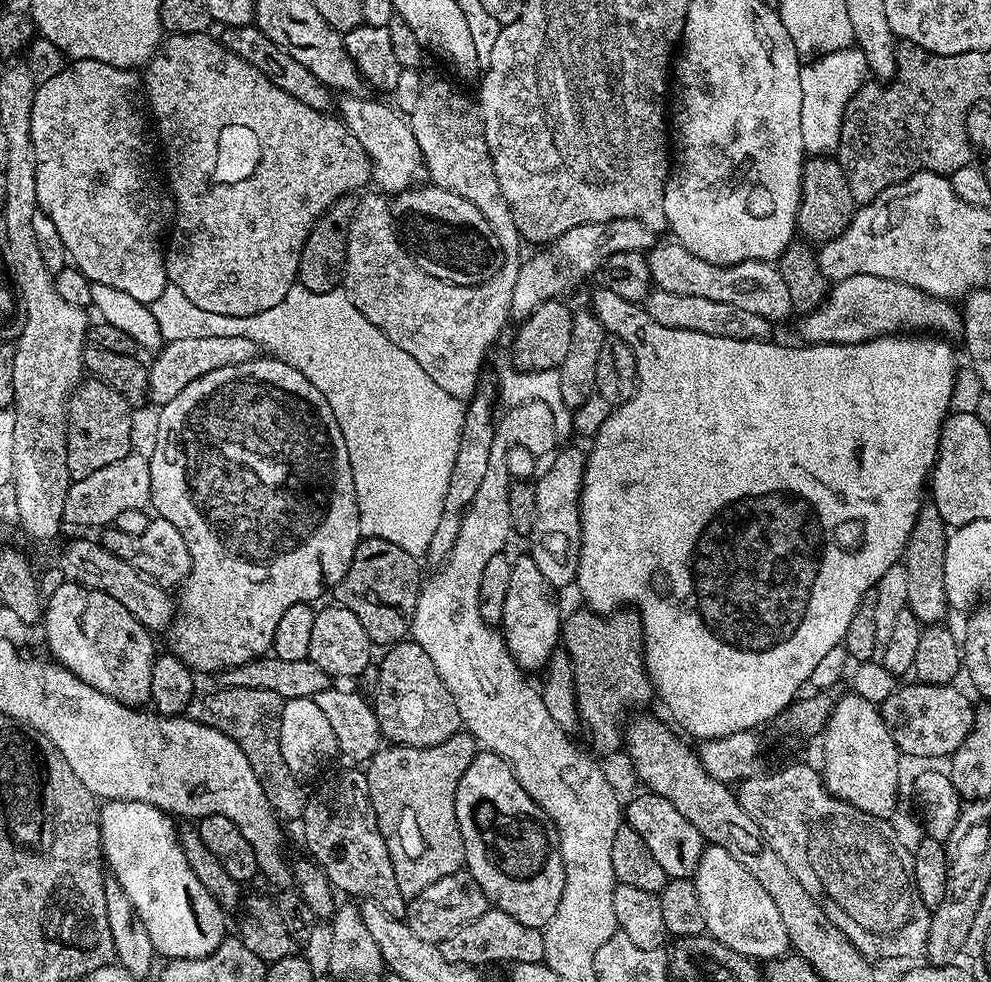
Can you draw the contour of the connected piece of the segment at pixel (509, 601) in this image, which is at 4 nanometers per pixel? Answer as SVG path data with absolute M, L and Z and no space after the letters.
M531 555L515 557L512 560L510 587L506 594L506 607L502 610L502 635L514 662L525 673L533 674L548 664L552 651L562 640L562 612L556 605L557 593L552 585L542 578L542 570L534 566Z

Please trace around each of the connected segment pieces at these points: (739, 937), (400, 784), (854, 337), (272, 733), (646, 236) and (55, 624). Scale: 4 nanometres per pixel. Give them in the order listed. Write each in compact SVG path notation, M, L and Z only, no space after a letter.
M708 844L705 847L696 867L694 883L698 890L698 902L702 902L707 935L722 942L722 946L730 946L730 950L747 956L753 962L779 960L789 951L786 926L782 926L774 898L762 890L746 866L742 866L738 858L726 854L722 846Z
M456 732L438 746L415 748L405 744L381 747L367 761L369 800L377 815L394 866L398 889L407 898L420 896L438 878L465 867L462 830L456 821L454 798L462 774L472 765L478 745L469 732Z
M854 274L854 278L835 281L824 301L797 320L800 321L796 332L804 344L861 344L878 336L903 332L953 338L962 332L962 312L953 301L939 300L906 282L894 282L874 274Z
M219 687L200 704L198 719L200 723L214 730L222 730L246 754L250 767L254 769L254 778L266 790L266 798L273 812L281 821L299 821L303 814L306 799L302 780L290 772L282 758L279 731L282 725L282 710L285 701L274 690L250 690L249 688Z
M614 218L610 222L590 222L582 226L574 226L574 230L566 230L551 245L549 252L540 252L537 256L532 256L529 260L525 259L520 265L518 282L514 282L514 298L512 299L512 316L523 318L529 316L538 306L547 300L559 300L567 297L567 292L572 292L592 271L599 269L610 254L619 252L643 252L656 247L658 234L646 226L646 222L638 222L634 218Z
M65 582L58 586L54 595L47 597L46 607L42 612L42 629L44 640L52 651L51 659L60 667L70 670L82 682L94 686L102 694L114 698L129 706L144 706L150 701L150 670L152 662L158 655L158 649L152 645L153 633L144 628L118 602L118 598L110 598L110 594L102 594L98 590L90 590L81 584Z

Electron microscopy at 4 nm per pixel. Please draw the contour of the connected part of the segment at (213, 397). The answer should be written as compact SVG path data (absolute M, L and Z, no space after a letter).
M257 358L242 362L242 366L222 366L222 370L214 370L190 382L190 386L186 386L186 390L182 390L178 398L163 405L159 412L160 417L156 420L156 445L148 456L151 503L157 504L155 515L159 519L178 526L178 534L186 538L186 546L192 559L192 572L178 588L179 615L170 625L170 652L187 668L192 669L193 673L219 674L229 668L237 668L246 662L257 660L260 656L269 655L274 626L278 626L282 614L286 614L286 610L290 610L290 606L295 604L316 602L327 588L328 591L335 589L336 583L346 574L354 558L354 550L362 539L354 474L350 470L350 454L346 454L346 438L342 438L342 430L338 430L338 418L334 418L330 402L322 398L322 390L318 390L318 386L310 386L307 378L298 374L294 366L275 358Z

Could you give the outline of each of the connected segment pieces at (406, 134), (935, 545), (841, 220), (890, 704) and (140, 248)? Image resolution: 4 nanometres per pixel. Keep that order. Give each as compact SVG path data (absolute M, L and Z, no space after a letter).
M344 94L339 97L339 119L362 142L362 150L372 163L372 180L379 191L384 194L395 194L413 187L420 176L420 163L425 153L418 146L418 138L414 138L411 123L391 103L383 104L380 100L367 100L364 94Z
M931 506L921 507L914 522L914 530L910 534L908 544L904 548L902 562L906 566L906 574L910 574L910 594L908 609L920 620L921 625L939 625L943 616L950 612L946 598L946 582L944 581L944 551L948 541L948 532L944 519L938 510Z
M831 155L808 156L805 159L800 187L800 205L796 215L799 235L805 241L821 245L828 240L838 238L850 226L857 207L855 198L850 194L850 182L846 182L846 174L839 160Z
M919 682L912 684L901 683L888 698L879 704L880 717L886 722L886 726L891 730L896 747L900 749L905 757L908 756L944 756L951 757L952 753L962 746L962 742L970 734L972 729L972 714L974 704L968 701L968 696L964 692L959 692L956 686L928 685Z
M72 60L65 63L64 69L60 74L50 78L49 81L42 81L38 84L36 93L34 94L34 110L30 110L30 138L34 142L34 158L36 159L36 181L38 182L38 208L50 218L50 222L54 222L54 226L58 229L58 234L62 234L62 242L66 246L71 263L75 267L82 270L82 274L86 274L86 278L93 284L101 284L102 286L114 286L114 290L122 290L122 294L130 294L130 298L138 298L138 302L151 306L156 299L162 295L162 290L168 285L168 271L164 265L164 252L162 251L162 241L166 236L166 229L170 224L170 217L174 212L174 204L170 199L169 193L156 181L156 176L147 168L148 164L148 140L144 137L144 116L146 120L146 104L142 99L142 80L133 69L119 68L118 66L110 66L106 62L98 62L97 60Z

